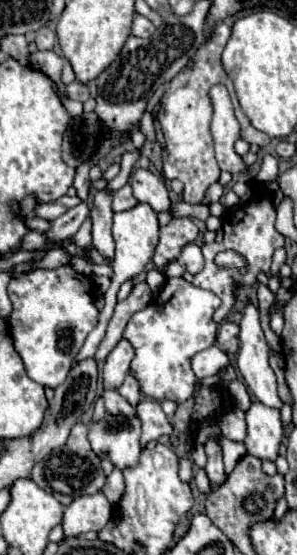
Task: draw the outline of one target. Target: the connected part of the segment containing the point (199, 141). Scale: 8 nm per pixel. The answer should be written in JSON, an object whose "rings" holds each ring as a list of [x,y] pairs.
{"rings":[[[224,21],[216,23],[216,27],[212,29],[212,37],[208,37],[198,47],[196,55],[192,57],[192,63],[170,81],[170,87],[166,89],[166,93],[160,101],[162,111],[164,111],[158,117],[162,133],[164,133],[164,147],[162,147],[164,177],[174,177],[184,183],[182,199],[186,203],[202,203],[206,189],[212,183],[216,183],[220,177],[220,169],[216,167],[216,157],[214,157],[214,143],[210,137],[210,99],[208,99],[210,87],[214,87],[216,83],[228,87],[228,93],[232,95],[232,103],[236,109],[236,119],[240,124],[240,137],[243,140],[250,145],[256,144],[258,147],[266,147],[270,143],[270,137],[260,133],[258,129],[254,129],[252,123],[248,121],[248,117],[244,115],[244,111],[240,109],[240,105],[234,97],[232,81],[228,79],[228,75],[224,73],[224,69],[220,65],[220,55],[228,43],[228,37],[230,37],[230,27]]]}

